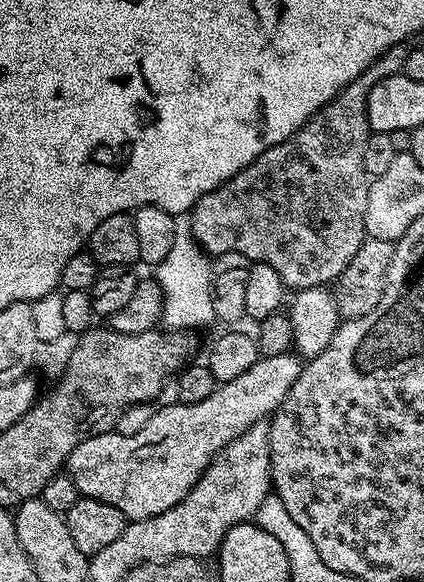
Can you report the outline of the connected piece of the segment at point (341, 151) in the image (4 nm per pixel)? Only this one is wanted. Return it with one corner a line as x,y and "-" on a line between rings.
400,44
381,52
357,80
350,82
332,102
319,109
293,136
261,152
253,164
241,168
241,172
197,200
189,214
191,232
208,255
237,252
252,264
269,264
281,276
284,287
291,289
292,286
295,292
327,286
345,272
367,237
365,208
369,175
365,172
365,140
369,140
373,132
367,119
367,97
373,84
403,73
407,51
408,47

